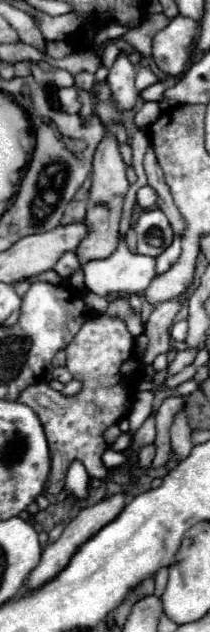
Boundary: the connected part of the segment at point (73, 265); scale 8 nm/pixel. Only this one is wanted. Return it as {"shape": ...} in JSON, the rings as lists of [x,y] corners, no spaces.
{"shape":[[[65,253],[65,255],[57,261],[57,265],[55,265],[55,271],[57,271],[63,279],[71,277],[77,269],[79,269],[79,259],[77,259],[75,253]]]}

